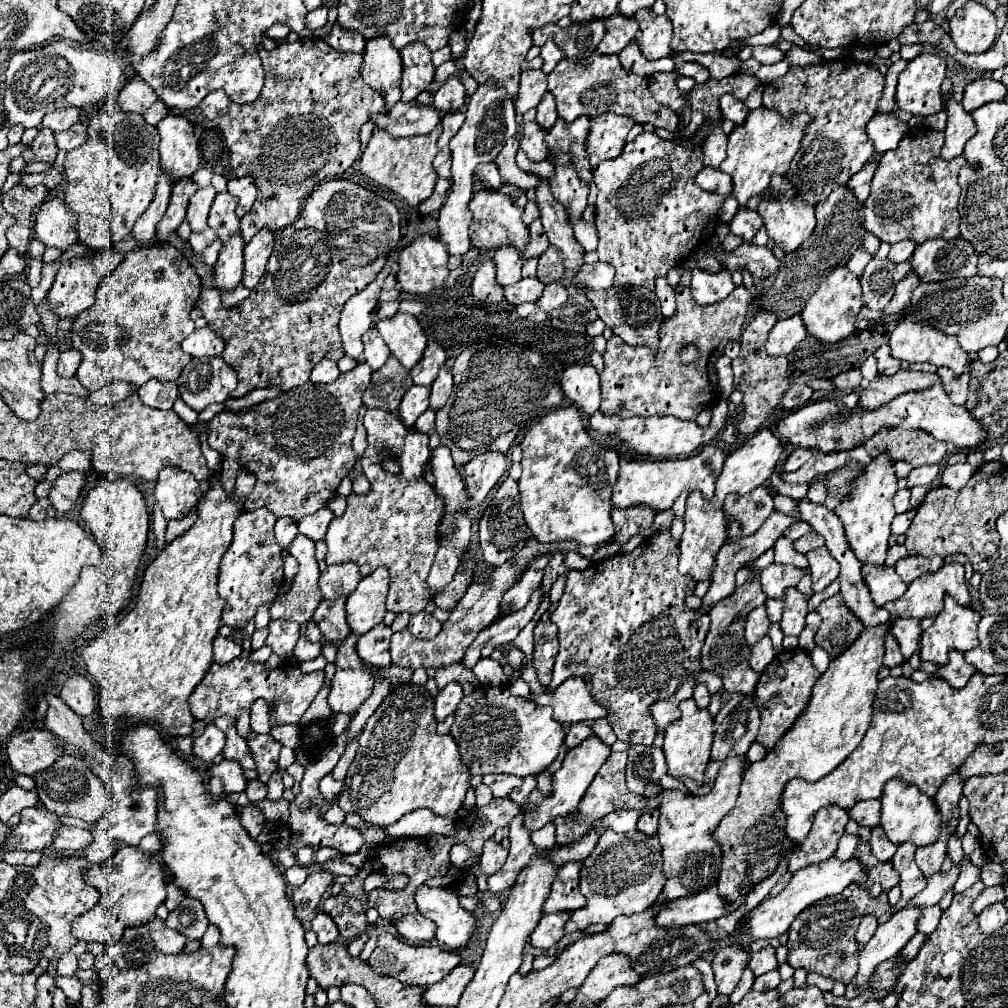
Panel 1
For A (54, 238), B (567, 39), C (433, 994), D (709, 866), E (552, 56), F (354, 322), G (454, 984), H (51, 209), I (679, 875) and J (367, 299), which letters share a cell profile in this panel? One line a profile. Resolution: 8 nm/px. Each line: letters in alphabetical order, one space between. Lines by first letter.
A H
B
C G
D I
E
F J

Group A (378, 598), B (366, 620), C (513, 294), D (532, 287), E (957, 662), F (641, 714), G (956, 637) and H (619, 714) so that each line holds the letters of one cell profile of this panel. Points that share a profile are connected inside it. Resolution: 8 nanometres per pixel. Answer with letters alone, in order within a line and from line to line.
A B
C D
E
F H
G

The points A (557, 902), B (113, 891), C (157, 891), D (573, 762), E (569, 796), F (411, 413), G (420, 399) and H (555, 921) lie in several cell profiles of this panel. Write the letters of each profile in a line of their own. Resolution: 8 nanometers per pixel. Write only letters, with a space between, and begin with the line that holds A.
A
B C
D E
F G
H

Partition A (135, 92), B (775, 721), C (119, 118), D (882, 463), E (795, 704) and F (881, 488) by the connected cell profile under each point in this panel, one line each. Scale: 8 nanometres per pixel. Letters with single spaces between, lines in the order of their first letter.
A
B E
C
D F

